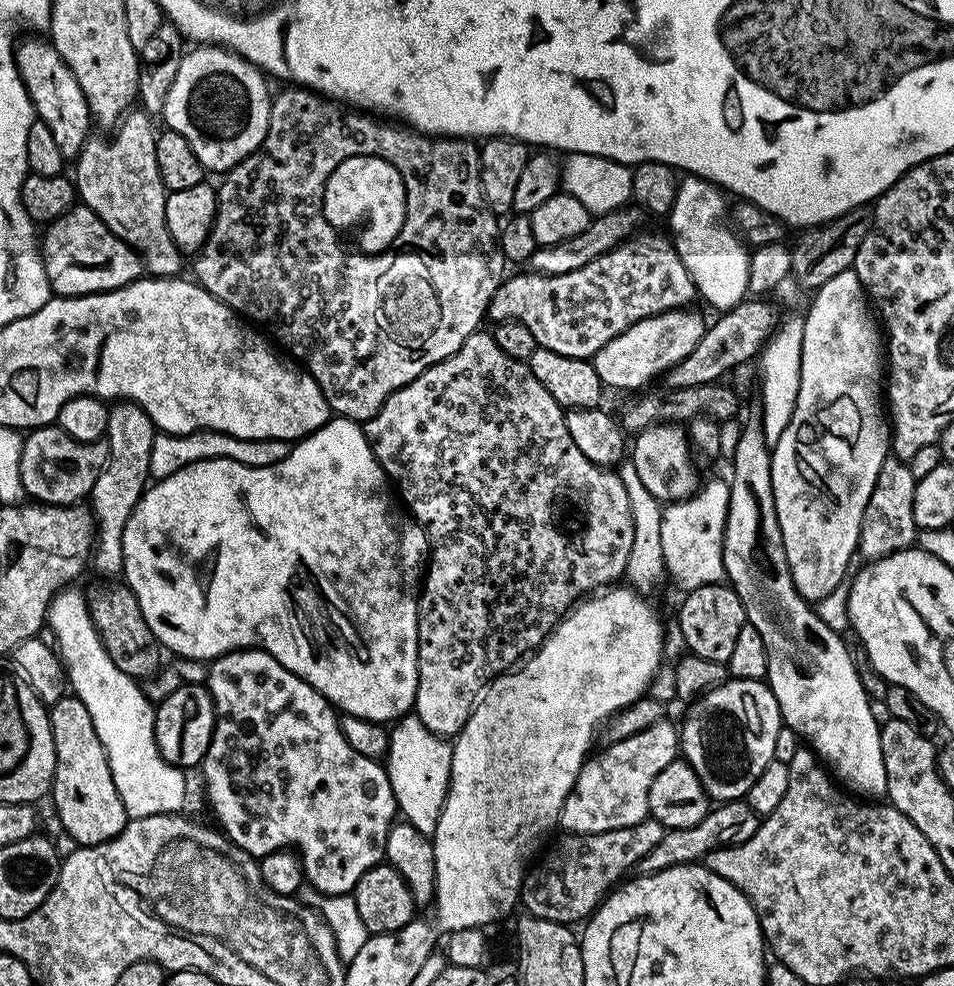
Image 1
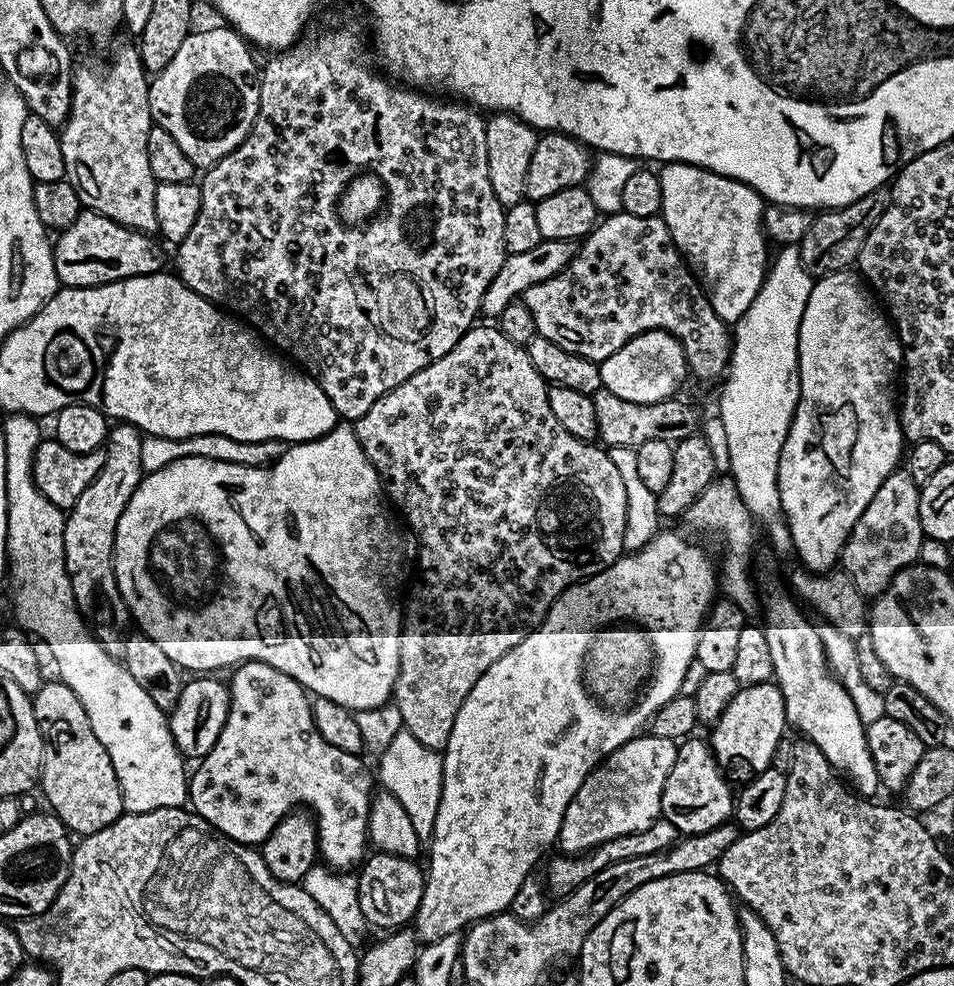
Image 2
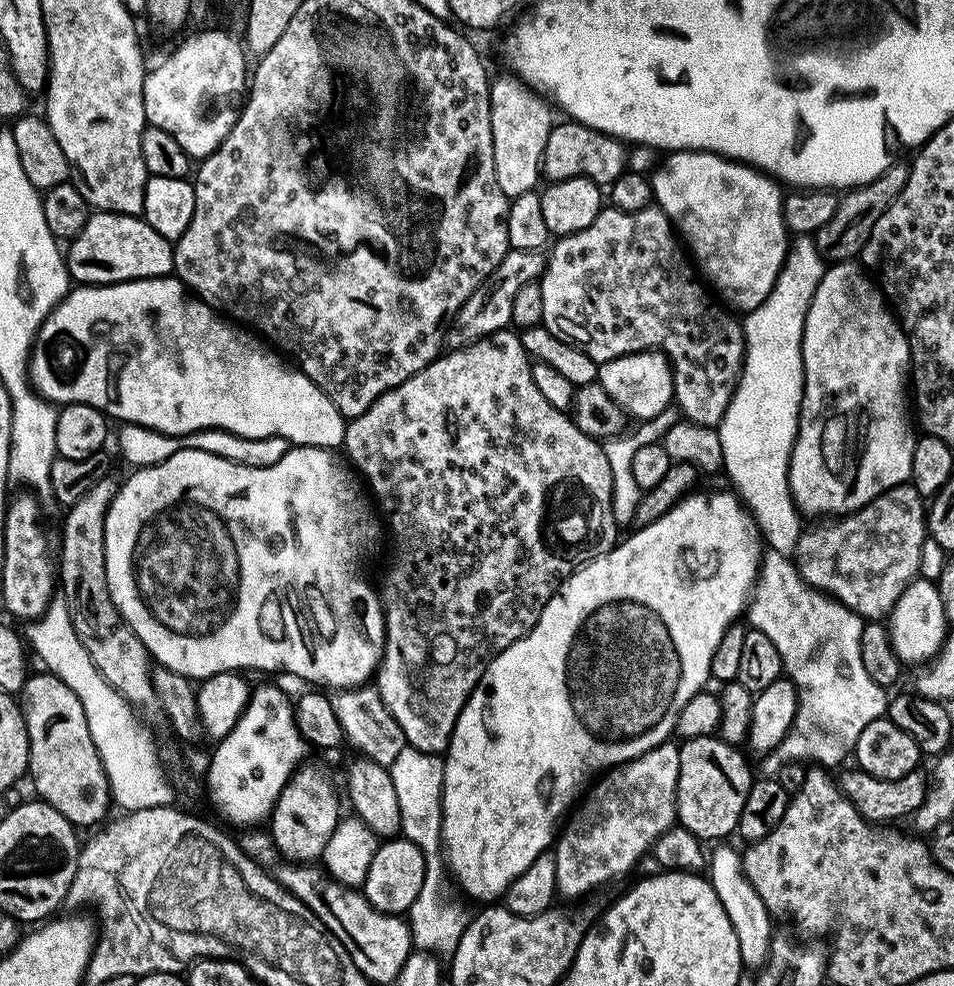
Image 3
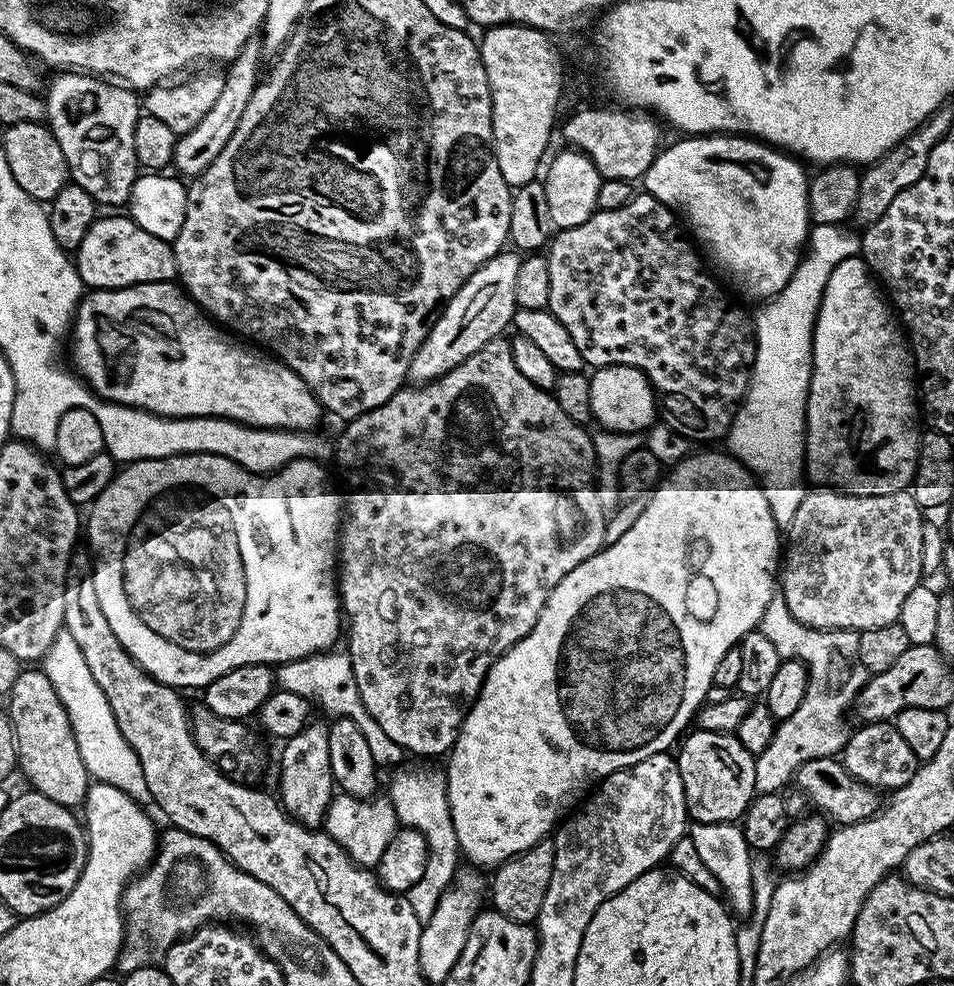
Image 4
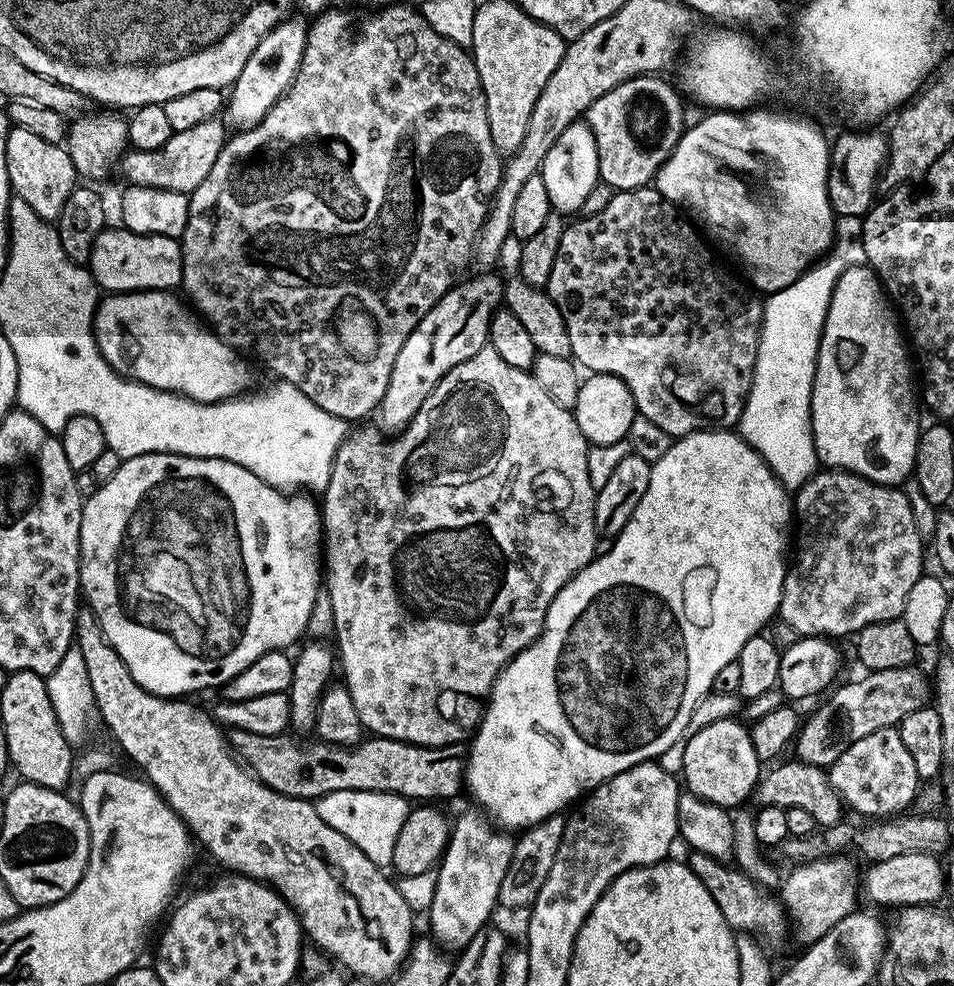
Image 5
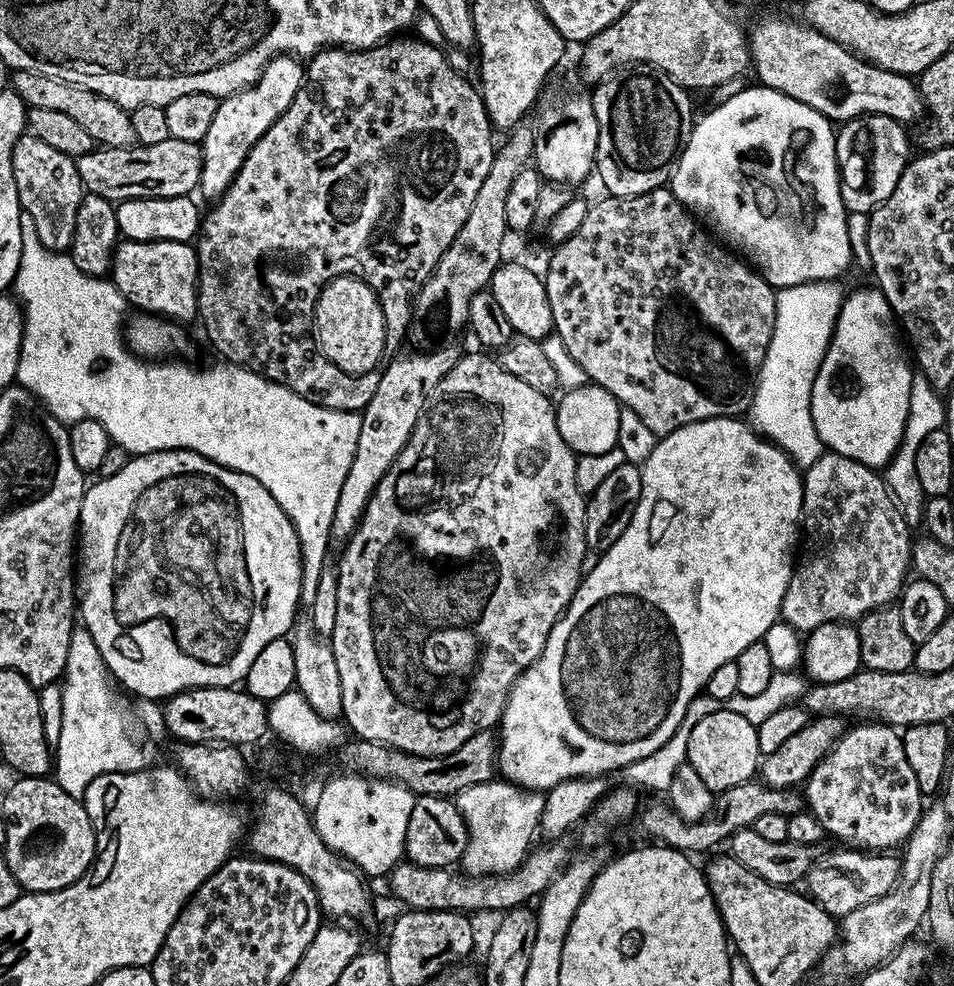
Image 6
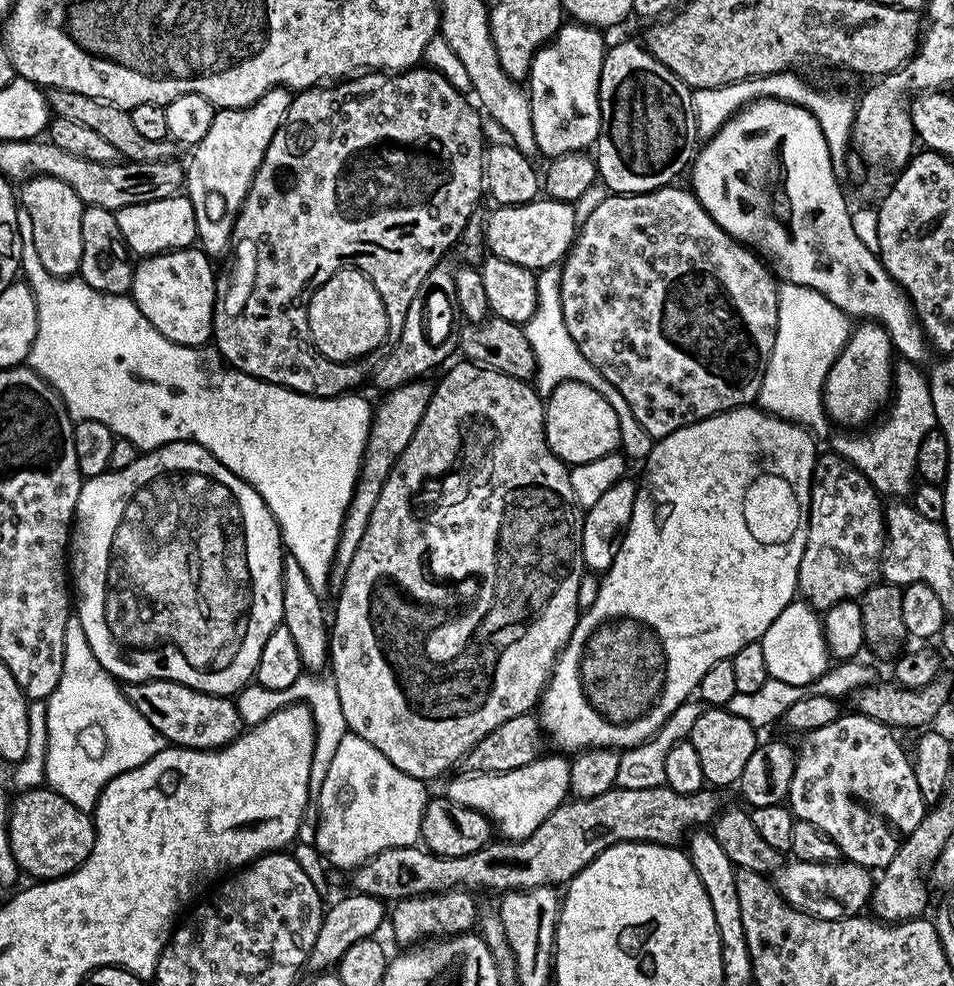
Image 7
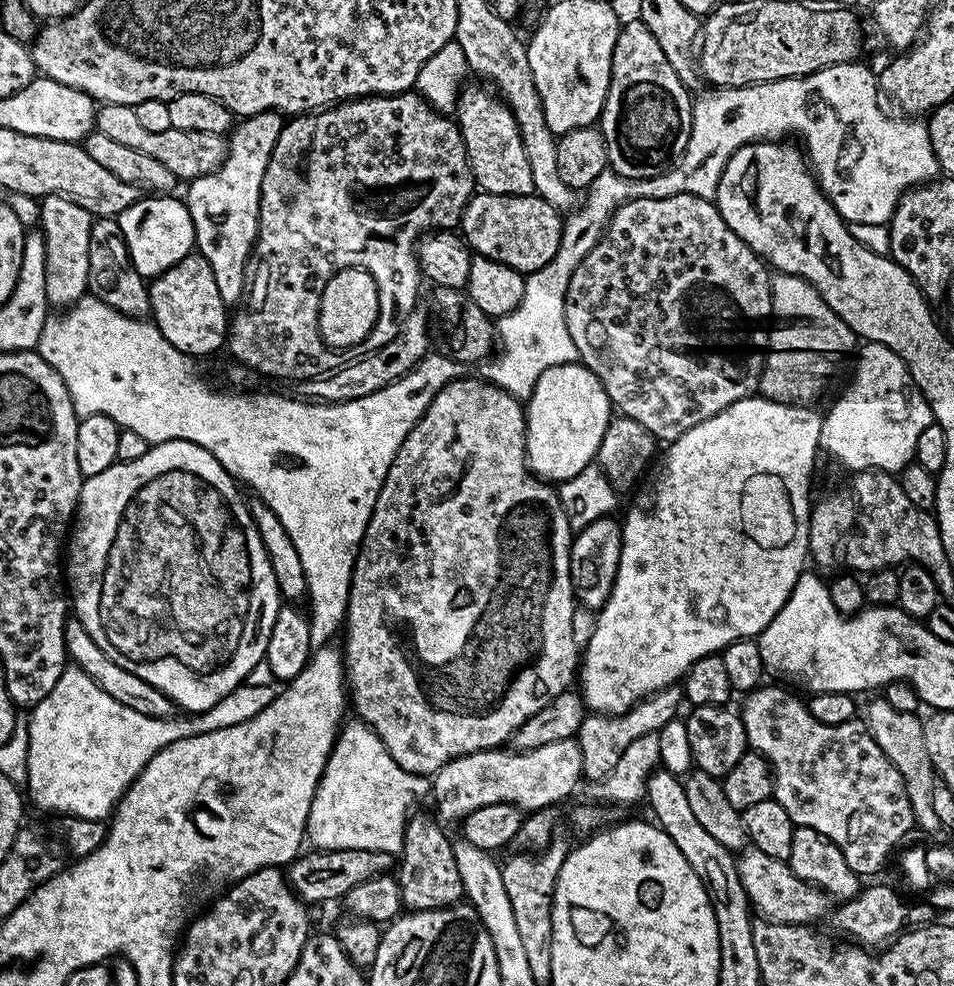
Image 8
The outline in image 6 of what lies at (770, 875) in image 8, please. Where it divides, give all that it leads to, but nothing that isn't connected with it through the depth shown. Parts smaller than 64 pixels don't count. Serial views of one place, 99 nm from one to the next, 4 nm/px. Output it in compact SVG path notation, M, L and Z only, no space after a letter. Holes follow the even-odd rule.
M844 850L821 855L806 877L807 895L821 904L834 918L843 918L850 910L882 898L896 884L900 877L900 860L892 854L873 854L868 850Z

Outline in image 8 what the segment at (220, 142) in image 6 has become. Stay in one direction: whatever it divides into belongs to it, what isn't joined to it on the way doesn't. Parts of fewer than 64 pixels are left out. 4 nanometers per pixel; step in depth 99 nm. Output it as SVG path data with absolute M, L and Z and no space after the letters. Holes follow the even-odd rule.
M278 112L243 117L227 137L228 157L222 166L187 185L186 203L196 235L194 248L210 262L214 283L226 306L239 305L246 292L246 273L258 234L262 178L285 123L285 117Z

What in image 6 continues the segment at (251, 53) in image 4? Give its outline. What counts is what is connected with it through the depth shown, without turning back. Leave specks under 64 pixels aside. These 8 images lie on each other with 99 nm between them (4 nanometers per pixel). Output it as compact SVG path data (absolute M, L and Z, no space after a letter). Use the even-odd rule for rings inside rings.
M169 136L166 142L154 142L131 148L97 147L79 157L80 177L88 192L119 202L138 198L178 198L192 196L199 189L204 149L200 144Z

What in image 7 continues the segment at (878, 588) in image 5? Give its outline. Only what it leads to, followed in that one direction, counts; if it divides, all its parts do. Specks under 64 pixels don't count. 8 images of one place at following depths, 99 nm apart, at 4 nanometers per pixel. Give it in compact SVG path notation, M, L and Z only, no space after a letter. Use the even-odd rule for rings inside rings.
M828 450L817 455L812 471L812 497L808 511L808 537L806 550L798 570L796 583L799 595L817 610L826 610L843 600L855 600L863 596L870 586L874 586L882 576L882 557L886 539L886 512L880 508L881 493L862 470L858 470L848 460Z

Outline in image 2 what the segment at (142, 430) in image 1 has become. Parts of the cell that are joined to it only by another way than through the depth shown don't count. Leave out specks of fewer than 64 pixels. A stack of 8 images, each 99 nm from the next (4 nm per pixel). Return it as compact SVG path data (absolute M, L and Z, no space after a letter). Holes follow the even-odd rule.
M116 422L108 429L108 438L103 447L106 462L102 470L78 494L76 503L67 509L64 517L64 561L72 583L76 609L94 629L94 635L105 646L119 645L120 631L130 624L130 609L118 590L114 570L114 542L118 530L118 518L126 510L126 502L138 490L146 473L142 466L142 446L145 437L135 424Z

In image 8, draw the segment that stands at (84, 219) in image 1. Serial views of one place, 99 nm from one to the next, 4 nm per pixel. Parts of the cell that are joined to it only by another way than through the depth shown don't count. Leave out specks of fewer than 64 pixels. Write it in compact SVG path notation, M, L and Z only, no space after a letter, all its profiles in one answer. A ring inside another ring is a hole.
M190 254L182 258L148 284L148 293L151 319L170 346L193 358L208 356L225 347L230 316L224 313L226 305L214 283L214 270L210 270L210 262L204 256Z

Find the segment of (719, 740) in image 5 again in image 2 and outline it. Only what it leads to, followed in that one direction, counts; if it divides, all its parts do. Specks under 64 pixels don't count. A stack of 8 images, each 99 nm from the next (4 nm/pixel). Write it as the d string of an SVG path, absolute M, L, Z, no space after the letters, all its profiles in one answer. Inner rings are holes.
M688 738L676 749L674 766L670 778L662 790L660 815L674 822L674 826L684 836L706 834L714 826L729 823L734 816L734 788L718 766L711 747L697 738Z

